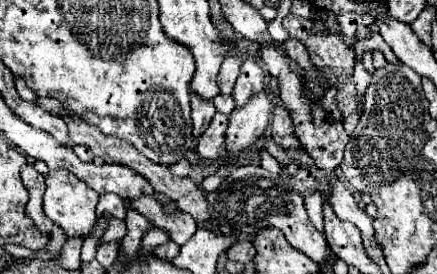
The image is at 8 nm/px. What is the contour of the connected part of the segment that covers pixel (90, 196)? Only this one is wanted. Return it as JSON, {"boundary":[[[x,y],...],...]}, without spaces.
{"boundary":[[[65,168],[51,170],[45,176],[47,190],[43,196],[43,210],[49,220],[53,220],[57,226],[61,226],[67,236],[79,236],[79,234],[91,234],[95,224],[95,208],[99,202],[99,194],[91,190],[81,178],[77,178],[73,172]]]}

